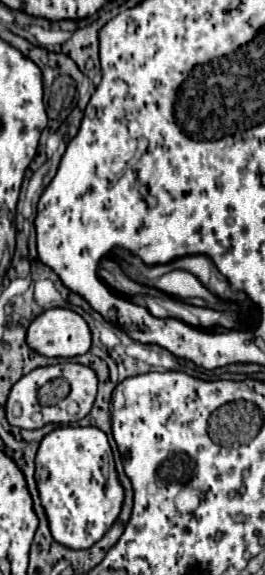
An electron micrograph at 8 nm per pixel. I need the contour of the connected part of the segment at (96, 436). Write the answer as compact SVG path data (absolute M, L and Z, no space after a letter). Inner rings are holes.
M61 426L43 438L37 452L37 488L53 538L75 550L89 548L103 538L119 518L125 498L109 438L95 426Z

